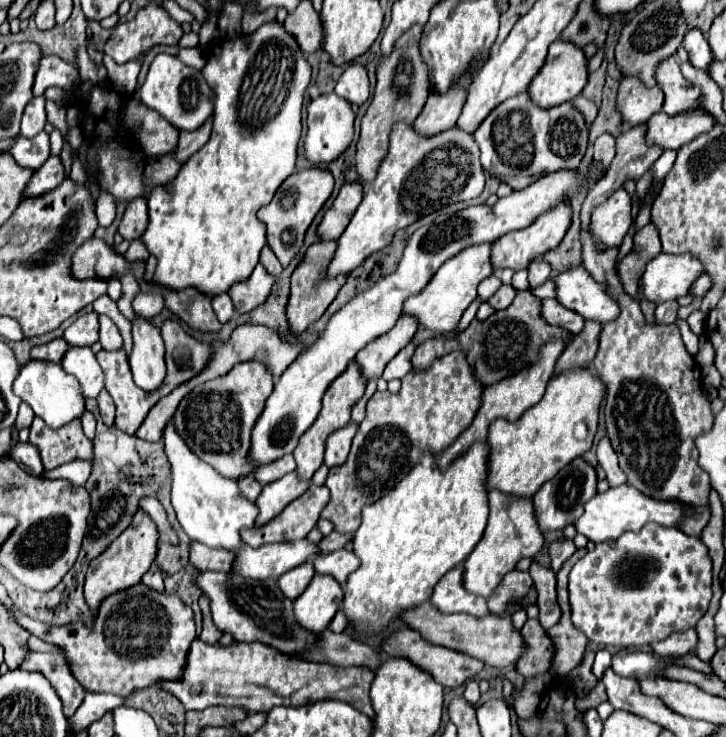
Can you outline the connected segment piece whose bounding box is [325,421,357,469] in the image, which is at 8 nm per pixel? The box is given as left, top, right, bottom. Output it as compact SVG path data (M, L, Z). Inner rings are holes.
M349 423L349 427L341 429L341 431L335 431L331 437L329 437L329 443L327 443L327 451L325 451L325 465L329 469L333 467L339 467L347 461L349 457L349 447L351 447L351 439L357 431L357 423Z

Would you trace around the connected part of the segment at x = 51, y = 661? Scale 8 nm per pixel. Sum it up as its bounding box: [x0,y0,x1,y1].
[23,653,85,717]

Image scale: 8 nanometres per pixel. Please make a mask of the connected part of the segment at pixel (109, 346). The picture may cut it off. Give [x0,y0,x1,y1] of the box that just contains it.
[99,315,123,351]

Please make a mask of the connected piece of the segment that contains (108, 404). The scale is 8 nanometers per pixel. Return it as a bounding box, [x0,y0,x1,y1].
[97,391,115,427]

